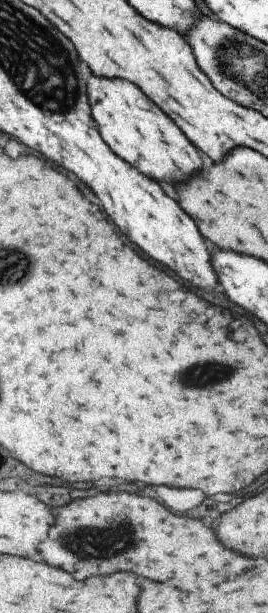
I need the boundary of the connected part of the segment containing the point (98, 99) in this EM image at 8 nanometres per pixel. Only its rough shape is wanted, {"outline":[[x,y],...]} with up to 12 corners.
{"outline":[[90,76],[110,150],[154,182],[202,160],[134,84]]}

